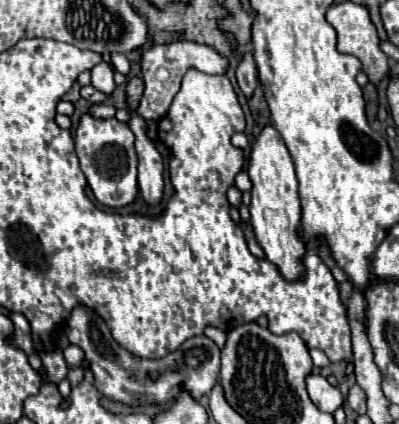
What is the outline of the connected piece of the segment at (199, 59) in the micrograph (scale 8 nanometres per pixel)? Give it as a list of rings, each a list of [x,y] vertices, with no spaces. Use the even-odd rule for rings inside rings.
[[[176,41],[176,43],[168,43],[168,45],[152,45],[148,51],[144,51],[142,61],[140,61],[146,91],[142,95],[138,113],[150,121],[162,119],[168,113],[174,95],[180,91],[180,81],[188,69],[194,67],[194,69],[210,73],[210,75],[224,75],[228,65],[230,65],[228,57],[220,55],[210,45],[200,45],[194,41]]]

